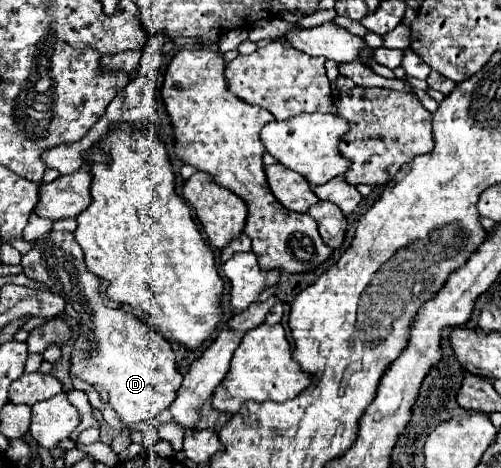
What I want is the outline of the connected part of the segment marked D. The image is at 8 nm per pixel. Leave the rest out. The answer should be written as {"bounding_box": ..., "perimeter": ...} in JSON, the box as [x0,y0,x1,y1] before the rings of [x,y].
{"bounding_box":[22,231,182,425],"perimeter":[[[52,231],[44,235],[32,251],[22,255],[22,265],[30,279],[42,281],[58,295],[62,293],[64,299],[80,313],[80,331],[70,355],[70,375],[88,385],[104,387],[110,395],[110,407],[124,425],[150,421],[176,399],[182,375],[176,367],[170,343],[132,313],[104,305],[98,295],[100,279],[84,267],[82,247],[76,243],[72,233]]]}

